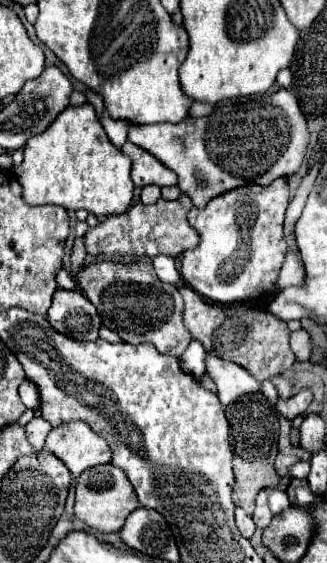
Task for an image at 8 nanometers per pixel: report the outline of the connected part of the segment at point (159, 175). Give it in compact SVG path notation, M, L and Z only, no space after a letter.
M125 144L121 148L125 156L131 158L131 180L137 188L143 188L147 184L157 184L157 186L171 186L177 184L177 174L169 170L163 162L159 162L153 154L145 152L137 144Z

